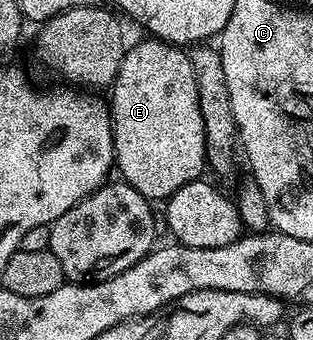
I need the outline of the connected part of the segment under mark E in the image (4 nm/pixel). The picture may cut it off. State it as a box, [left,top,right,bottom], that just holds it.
[109,37,207,201]

